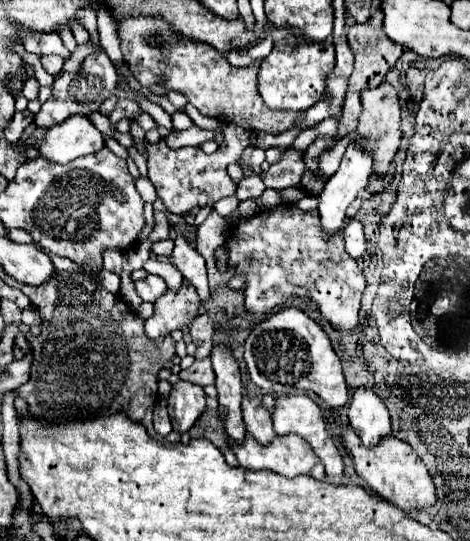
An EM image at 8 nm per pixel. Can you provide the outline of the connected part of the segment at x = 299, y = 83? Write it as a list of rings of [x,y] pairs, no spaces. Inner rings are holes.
[[[284,34],[280,40],[274,42],[272,52],[260,64],[258,92],[260,92],[262,100],[268,104],[268,108],[272,108],[272,110],[304,112],[310,106],[314,106],[326,94],[326,74],[334,68],[334,64],[336,64],[334,44],[330,44],[330,42],[310,42],[310,44],[306,44],[306,40],[298,40],[298,36],[294,36],[294,34]]]

